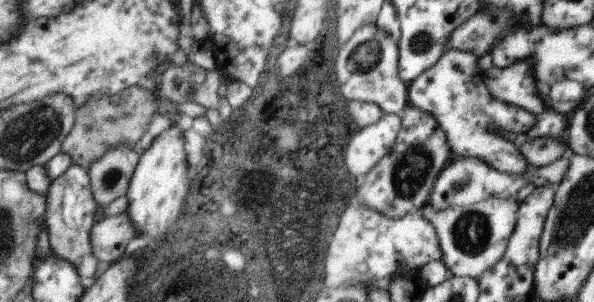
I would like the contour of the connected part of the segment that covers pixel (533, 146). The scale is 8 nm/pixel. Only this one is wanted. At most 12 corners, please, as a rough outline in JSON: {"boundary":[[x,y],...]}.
{"boundary":[[554,137],[532,139],[518,151],[542,169],[568,153]]}

